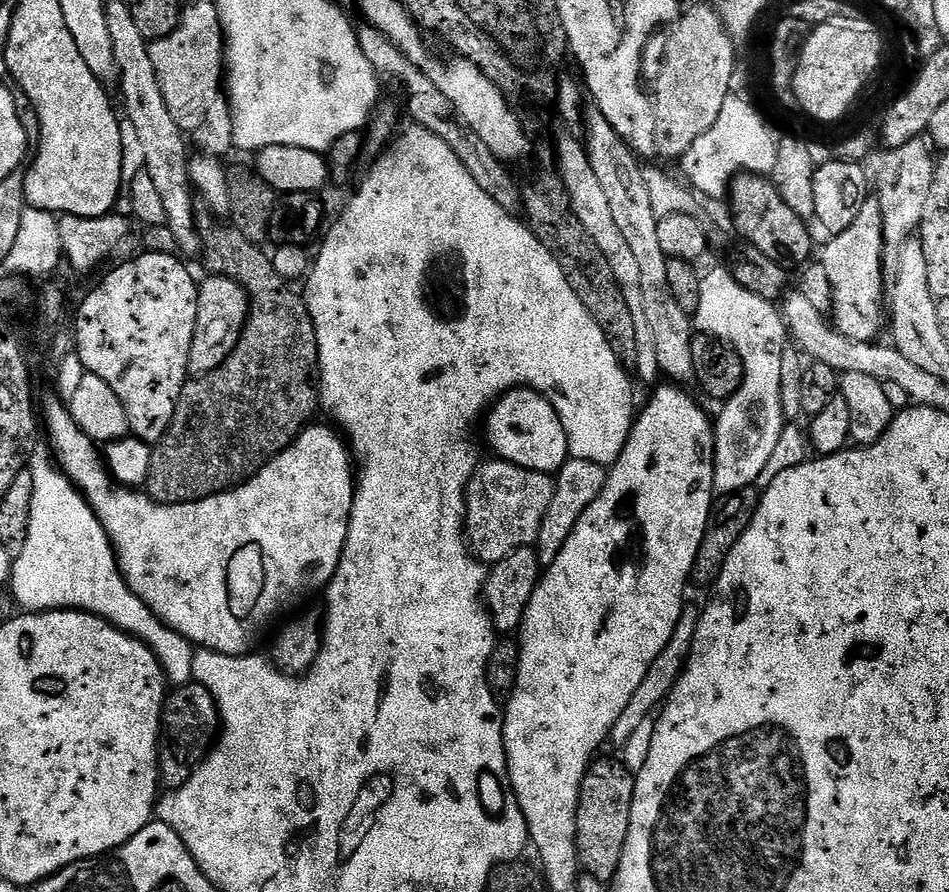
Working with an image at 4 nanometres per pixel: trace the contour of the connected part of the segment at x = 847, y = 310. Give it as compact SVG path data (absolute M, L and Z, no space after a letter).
M865 199L858 218L842 234L832 236L824 248L822 263L826 278L832 287L830 319L836 331L854 338L854 342L873 342L880 330L882 312L880 303L886 300L886 273L884 271L884 219L880 201Z

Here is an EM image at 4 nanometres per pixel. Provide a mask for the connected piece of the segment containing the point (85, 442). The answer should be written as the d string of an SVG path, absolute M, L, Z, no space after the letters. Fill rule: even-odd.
M56 394L51 396L45 402L44 408L42 404L42 428L43 431L44 428L48 431L48 439L46 440L50 445L55 463L61 472L71 480L73 487L87 500L94 514L105 528L113 550L116 552L119 572L124 576L129 589L150 608L166 627L172 628L178 635L188 640L191 645L200 650L217 652L227 656L247 656L255 649L252 647L255 646L260 631L271 620L278 619L283 612L290 611L295 604L302 603L307 596L314 595L319 588L320 591L327 589L328 583L334 578L334 574L338 570L338 562L342 558L344 544L348 540L348 523L352 513L352 494L354 491L354 457L345 437L335 427L329 426L327 428L326 425L319 424L319 422L313 423L301 432L299 438L289 448L282 450L282 454L278 454L269 464L262 466L262 470L255 472L247 482L239 484L238 487L230 489L229 492L223 492L217 496L211 496L205 500L190 502L189 504L159 504L158 501L153 500L143 491L118 486L116 481L112 479L105 457L96 441L90 439L80 429L78 422L74 422L67 403Z

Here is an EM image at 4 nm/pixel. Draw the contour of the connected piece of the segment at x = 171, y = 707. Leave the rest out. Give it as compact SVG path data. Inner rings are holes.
M191 682L180 687L173 687L165 695L164 709L160 712L160 784L165 789L181 788L192 777L192 771L204 761L217 739L222 725L220 712L216 708L214 698L206 686Z

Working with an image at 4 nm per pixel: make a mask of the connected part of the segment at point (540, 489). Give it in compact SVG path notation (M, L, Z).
M492 458L489 464L481 463L470 478L468 493L464 495L466 543L472 555L481 564L491 566L502 562L502 558L514 550L535 545L542 530L542 518L546 518L546 510L550 510L550 502L554 502L555 489L556 481L549 473L526 470L499 458Z

